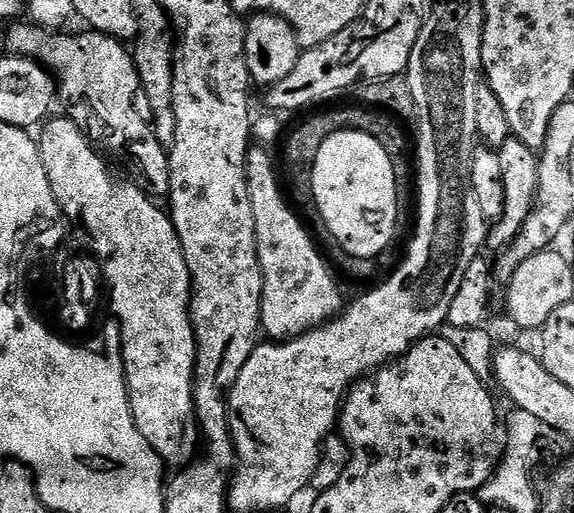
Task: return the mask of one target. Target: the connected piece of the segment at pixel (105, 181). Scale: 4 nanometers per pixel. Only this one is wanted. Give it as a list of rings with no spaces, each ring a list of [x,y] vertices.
[[[50,118],[40,128],[39,146],[41,160],[47,169],[51,189],[57,204],[63,209],[81,207],[81,219],[95,242],[105,254],[105,275],[109,278],[109,291],[113,294],[113,311],[121,322],[121,339],[125,342],[123,370],[125,384],[129,386],[129,404],[135,417],[135,425],[143,437],[161,454],[166,464],[188,464],[193,451],[189,438],[198,426],[193,410],[193,374],[197,368],[197,338],[193,332],[190,295],[193,281],[189,278],[187,261],[183,257],[181,242],[172,218],[160,211],[148,194],[144,195],[129,183],[120,183],[101,160],[96,146],[85,131],[70,118]]]

